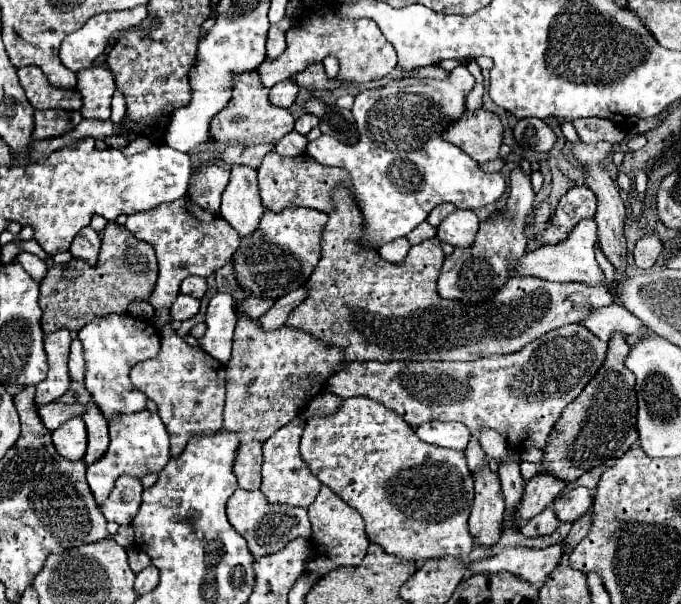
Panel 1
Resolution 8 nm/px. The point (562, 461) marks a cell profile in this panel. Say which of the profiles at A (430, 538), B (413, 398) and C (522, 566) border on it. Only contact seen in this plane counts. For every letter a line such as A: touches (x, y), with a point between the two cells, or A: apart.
A: apart
B: touches (576, 397)
C: apart

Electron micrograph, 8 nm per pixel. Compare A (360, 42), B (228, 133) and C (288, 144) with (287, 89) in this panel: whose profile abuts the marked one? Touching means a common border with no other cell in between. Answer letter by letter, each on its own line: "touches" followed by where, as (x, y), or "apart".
A: touches (280, 81)
B: touches (273, 103)
C: apart

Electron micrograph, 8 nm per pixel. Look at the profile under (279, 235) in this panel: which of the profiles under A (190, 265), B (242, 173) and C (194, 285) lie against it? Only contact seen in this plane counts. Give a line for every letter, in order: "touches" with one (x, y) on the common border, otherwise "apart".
A: touches (236, 249)
B: touches (257, 226)
C: apart

